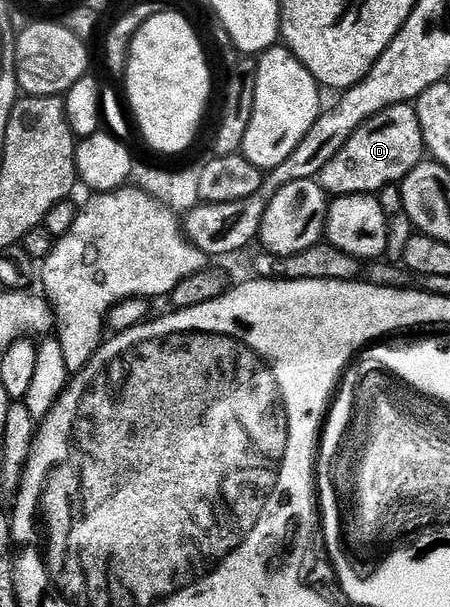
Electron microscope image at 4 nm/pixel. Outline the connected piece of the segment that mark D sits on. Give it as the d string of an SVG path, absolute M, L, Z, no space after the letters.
M396 103L392 107L379 111L373 119L368 119L356 130L342 145L340 152L322 169L318 182L329 196L339 197L341 195L366 195L369 193L380 193L385 187L399 184L415 167L422 162L426 155L424 138L422 137L422 125L418 121L418 113L412 103Z

